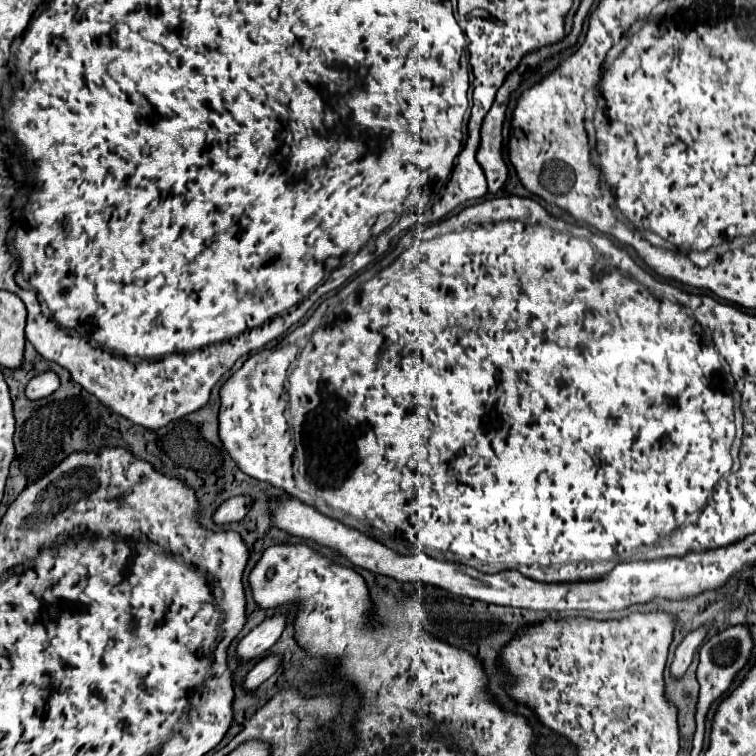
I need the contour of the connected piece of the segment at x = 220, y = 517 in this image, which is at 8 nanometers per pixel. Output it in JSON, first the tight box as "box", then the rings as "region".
{"box":[213,496,253,524],"region":[[[233,496],[217,508],[217,512],[213,514],[213,520],[215,520],[215,524],[227,524],[227,522],[243,520],[245,514],[251,510],[251,506],[253,506],[251,496]]]}

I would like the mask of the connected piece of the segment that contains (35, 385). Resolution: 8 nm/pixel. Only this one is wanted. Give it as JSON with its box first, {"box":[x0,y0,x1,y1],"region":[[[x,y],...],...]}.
{"box":[27,372,59,400],"region":[[[43,372],[39,376],[35,376],[29,384],[27,384],[27,398],[31,400],[39,400],[45,396],[51,396],[55,390],[59,388],[59,376],[55,372]]]}

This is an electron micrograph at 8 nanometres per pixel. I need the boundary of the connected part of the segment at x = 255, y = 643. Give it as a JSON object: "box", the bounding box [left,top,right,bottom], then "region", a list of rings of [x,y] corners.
{"box":[237,614,289,658],"region":[[[275,614],[271,618],[265,618],[259,626],[255,626],[237,646],[237,652],[241,658],[255,658],[263,652],[267,652],[281,636],[289,620],[289,614]]]}

